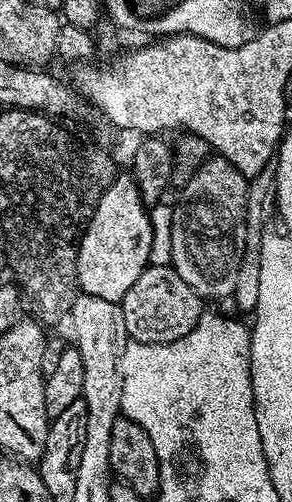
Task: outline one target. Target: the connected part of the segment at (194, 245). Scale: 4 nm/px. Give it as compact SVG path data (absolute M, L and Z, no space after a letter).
M208 157L193 173L193 177L181 188L183 200L171 212L171 262L176 273L197 293L200 299L230 300L235 294L237 273L241 269L241 257L245 253L245 213L247 212L248 176L240 173L229 160Z

